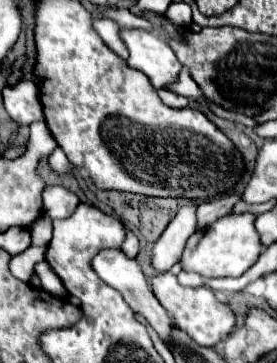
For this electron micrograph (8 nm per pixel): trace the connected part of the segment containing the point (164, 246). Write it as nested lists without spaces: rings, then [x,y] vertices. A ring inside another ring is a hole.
[[[184,205],[178,209],[176,217],[170,221],[162,237],[154,243],[152,265],[156,271],[168,271],[176,261],[180,261],[188,237],[196,231],[196,205]]]

